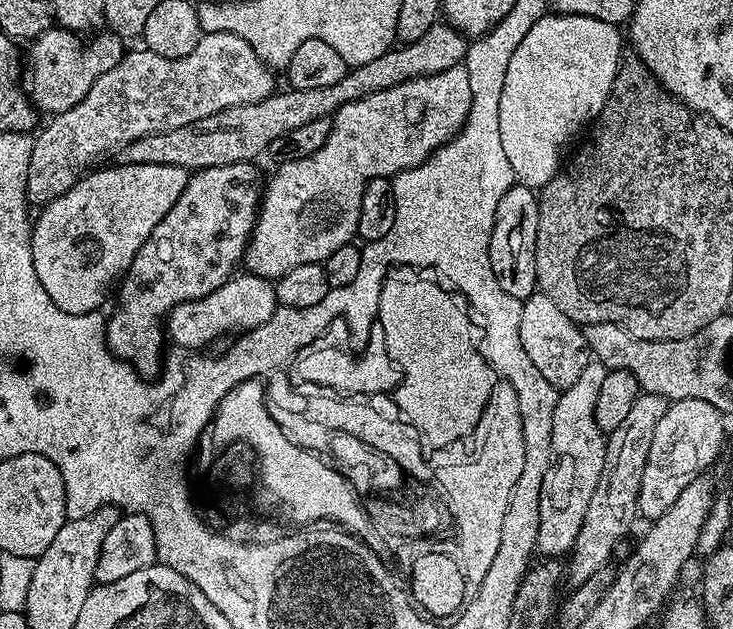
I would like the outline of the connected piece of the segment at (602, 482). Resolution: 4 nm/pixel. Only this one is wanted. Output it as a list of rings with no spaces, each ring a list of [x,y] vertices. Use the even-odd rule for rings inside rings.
[[[641,393],[625,421],[607,435],[602,475],[586,508],[582,529],[569,553],[569,564],[566,564],[566,578],[571,582],[571,587],[582,585],[595,571],[607,567],[611,563],[614,548],[638,520],[638,493],[641,490],[642,474],[645,473],[646,458],[649,457],[650,445],[654,440],[655,427],[662,420],[669,403],[664,396]]]

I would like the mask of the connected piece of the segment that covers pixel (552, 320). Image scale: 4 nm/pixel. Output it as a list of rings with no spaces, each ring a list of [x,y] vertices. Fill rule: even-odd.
[[[535,291],[527,300],[523,301],[522,322],[520,323],[520,337],[522,348],[526,350],[530,362],[534,362],[534,370],[550,382],[557,390],[563,390],[574,386],[582,375],[582,370],[590,362],[588,343],[584,337],[581,325],[575,324],[562,309],[542,291]]]

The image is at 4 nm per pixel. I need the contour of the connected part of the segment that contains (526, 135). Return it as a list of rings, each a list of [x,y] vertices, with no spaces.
[[[545,14],[538,22],[534,22],[534,26],[530,26],[530,34],[518,42],[518,50],[514,50],[510,66],[506,66],[502,102],[498,102],[498,130],[502,130],[502,150],[506,150],[513,177],[519,183],[533,190],[550,183],[562,167],[560,155],[564,147],[595,121],[618,74],[622,55],[620,32],[617,25],[602,22],[598,18]]]

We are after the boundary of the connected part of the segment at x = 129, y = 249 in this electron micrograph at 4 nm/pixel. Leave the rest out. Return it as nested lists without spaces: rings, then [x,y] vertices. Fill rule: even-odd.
[[[123,162],[117,163],[117,165],[117,168],[97,167],[79,177],[76,185],[70,190],[66,190],[66,194],[54,198],[54,202],[43,205],[39,209],[40,217],[37,220],[35,217],[32,224],[32,265],[38,274],[38,282],[42,282],[42,290],[46,290],[46,294],[50,294],[54,306],[58,306],[58,310],[62,310],[66,314],[86,314],[97,311],[101,307],[99,304],[107,298],[108,291],[111,288],[113,291],[114,285],[121,279],[122,273],[128,269],[130,262],[134,262],[134,254],[138,254],[138,250],[142,250],[142,242],[146,242],[146,238],[150,238],[150,234],[154,234],[154,226],[158,226],[158,222],[162,222],[162,218],[166,218],[166,214],[170,214],[170,206],[174,206],[174,202],[178,202],[178,194],[182,194],[182,190],[186,190],[186,182],[190,175],[189,169],[174,166],[150,166],[149,164],[125,164]]]

